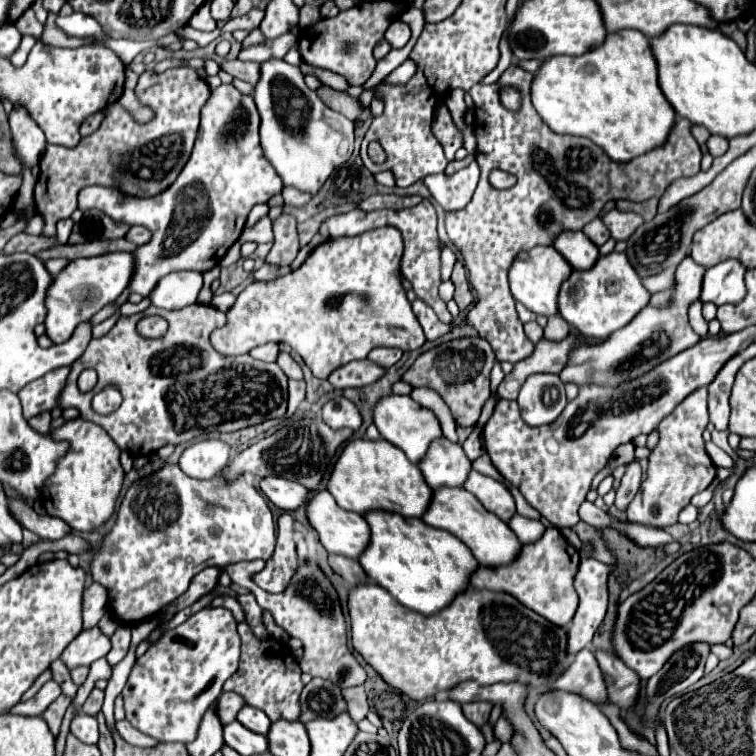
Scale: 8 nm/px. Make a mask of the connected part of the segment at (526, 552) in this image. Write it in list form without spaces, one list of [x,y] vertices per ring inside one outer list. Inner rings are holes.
[[[549,526],[545,534],[533,542],[523,544],[517,558],[501,566],[479,566],[469,584],[477,590],[497,590],[513,594],[521,604],[535,610],[551,624],[565,628],[577,610],[577,592],[573,590],[573,574],[577,570],[579,552],[561,536],[555,526]]]

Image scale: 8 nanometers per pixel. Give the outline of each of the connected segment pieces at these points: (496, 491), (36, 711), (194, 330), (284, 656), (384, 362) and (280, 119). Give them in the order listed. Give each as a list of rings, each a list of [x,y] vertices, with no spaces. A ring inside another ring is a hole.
[[[471,470],[467,482],[463,484],[465,490],[469,490],[491,514],[501,518],[503,522],[509,522],[509,518],[515,514],[515,502],[511,492],[505,484],[501,484],[495,478],[483,476],[475,470]]]
[[[49,680],[31,700],[19,702],[9,712],[11,714],[21,714],[21,716],[39,716],[57,696],[59,696],[59,684],[55,680]]]
[[[193,304],[193,306],[181,308],[181,310],[173,310],[173,312],[149,306],[141,314],[121,316],[117,320],[117,326],[113,326],[105,336],[91,340],[87,350],[81,354],[81,358],[77,362],[73,362],[69,382],[59,396],[59,406],[77,408],[81,412],[81,418],[103,426],[107,430],[107,434],[117,442],[117,446],[133,456],[147,456],[151,452],[157,452],[165,444],[189,442],[195,436],[213,432],[217,426],[219,426],[219,432],[235,432],[235,430],[259,424],[263,420],[269,420],[269,418],[285,416],[285,412],[287,412],[287,376],[283,374],[283,370],[277,364],[257,362],[249,354],[223,356],[211,346],[211,342],[209,342],[211,332],[225,324],[227,324],[227,316],[223,312],[219,312],[213,306],[203,306],[203,304]],[[145,316],[165,318],[169,322],[165,336],[161,336],[161,338],[141,336],[137,332],[137,322]],[[85,368],[93,368],[97,372],[97,384],[87,394],[81,394],[77,388],[77,378]],[[107,384],[121,386],[123,404],[119,406],[119,410],[115,410],[111,414],[97,414],[91,408],[91,398]]]
[[[239,622],[237,626],[241,636],[241,660],[239,670],[223,684],[225,692],[239,694],[247,706],[263,710],[271,722],[275,720],[299,720],[301,708],[299,708],[299,694],[303,690],[301,682],[301,668],[295,660],[293,652],[285,642],[279,642],[275,638],[259,640],[247,622]]]
[[[373,348],[367,358],[377,362],[383,368],[391,368],[395,362],[399,362],[401,356],[403,356],[403,352],[399,348]]]
[[[271,58],[261,64],[253,98],[261,114],[261,146],[283,184],[317,194],[333,170],[349,160],[353,152],[353,122],[333,112],[317,92],[307,88],[301,70],[285,60]]]

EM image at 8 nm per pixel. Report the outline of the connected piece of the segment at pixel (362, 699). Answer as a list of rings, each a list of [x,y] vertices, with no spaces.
[[[355,686],[355,688],[345,688],[343,690],[343,698],[347,700],[347,706],[349,706],[349,716],[359,722],[367,716],[367,710],[369,710],[369,704],[367,704],[367,694],[365,694],[365,688],[363,686]]]

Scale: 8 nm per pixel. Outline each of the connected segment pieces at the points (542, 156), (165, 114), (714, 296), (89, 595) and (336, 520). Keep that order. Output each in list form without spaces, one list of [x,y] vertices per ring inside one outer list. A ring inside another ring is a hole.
[[[511,64],[495,84],[475,84],[469,90],[475,104],[475,158],[481,168],[481,180],[465,210],[459,210],[459,214],[447,214],[445,218],[449,240],[467,264],[471,282],[479,294],[477,306],[467,312],[463,322],[473,326],[477,334],[493,346],[499,362],[511,364],[527,358],[533,350],[531,340],[523,332],[507,284],[507,272],[513,258],[517,258],[521,250],[539,244],[551,246],[561,230],[581,230],[601,214],[609,200],[641,202],[651,196],[659,198],[675,178],[697,174],[701,164],[701,150],[691,136],[691,122],[679,116],[663,146],[629,162],[611,160],[587,138],[553,134],[533,110],[529,98],[531,82],[531,72]],[[505,86],[521,92],[521,106],[515,112],[507,110],[499,100],[499,90]],[[493,168],[513,174],[517,184],[507,190],[495,190],[487,180]]]
[[[173,68],[161,74],[145,70],[139,76],[137,98],[151,106],[155,118],[149,124],[137,124],[117,102],[109,106],[109,114],[101,126],[79,146],[65,150],[61,146],[45,146],[39,160],[39,178],[35,184],[35,214],[45,222],[43,236],[53,238],[61,218],[69,218],[77,208],[77,194],[85,186],[109,186],[127,196],[153,198],[169,188],[187,164],[199,128],[199,114],[211,96],[207,82],[195,68]]]
[[[733,260],[709,268],[703,276],[699,300],[713,302],[717,306],[739,302],[739,298],[745,296],[745,272],[747,270],[743,268],[743,264]]]
[[[95,582],[83,590],[83,628],[89,630],[97,626],[101,616],[105,614],[105,590]]]
[[[317,490],[311,496],[311,500],[305,506],[305,514],[307,514],[307,520],[309,520],[311,528],[317,530],[319,540],[329,554],[359,558],[359,554],[365,550],[365,546],[369,542],[369,526],[367,526],[365,518],[361,514],[349,514],[347,510],[341,510],[337,506],[337,502],[333,502],[333,498],[327,490]]]

